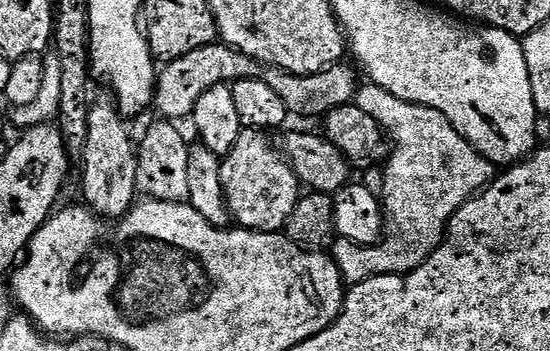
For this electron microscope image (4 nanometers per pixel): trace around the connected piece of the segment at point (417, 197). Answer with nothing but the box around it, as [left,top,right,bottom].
[329,82,497,286]

